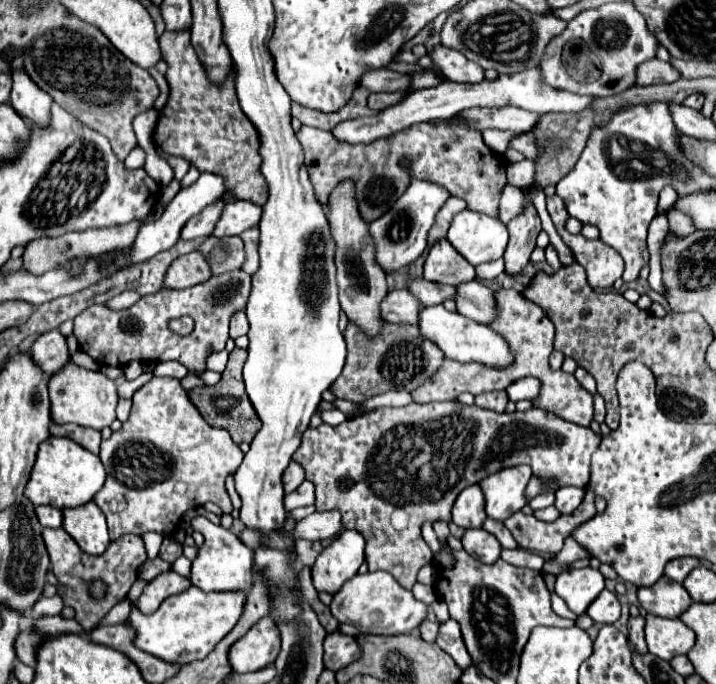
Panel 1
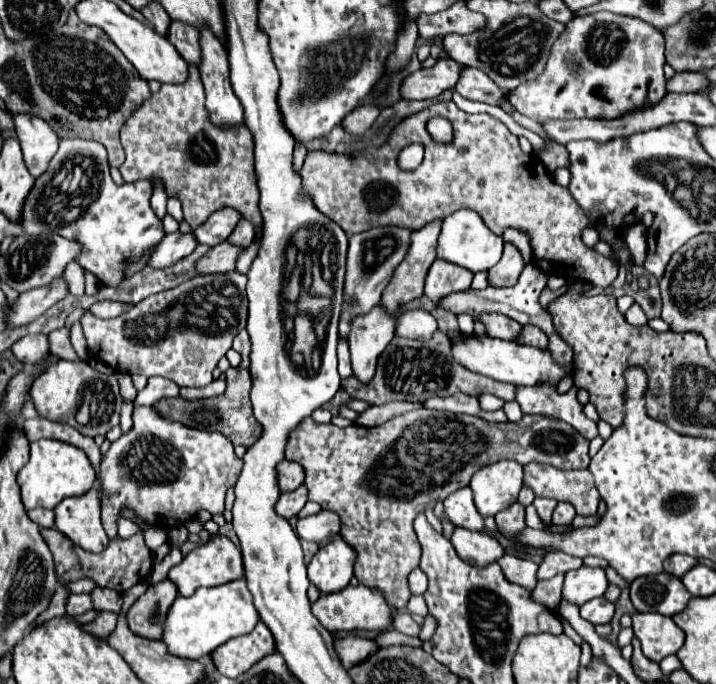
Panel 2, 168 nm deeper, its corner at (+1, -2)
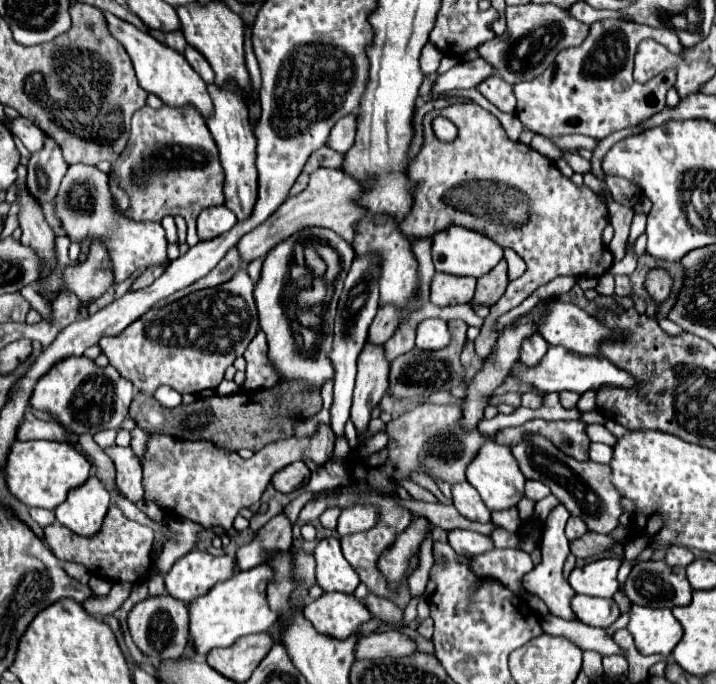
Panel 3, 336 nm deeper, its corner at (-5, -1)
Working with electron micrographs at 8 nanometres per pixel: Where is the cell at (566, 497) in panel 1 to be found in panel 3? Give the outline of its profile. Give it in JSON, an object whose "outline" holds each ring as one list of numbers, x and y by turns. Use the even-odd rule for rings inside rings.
{"outline":[[570,516,570,518,568,518,568,524,566,524,566,536,568,536,570,542,576,540,576,538,580,538,580,536,586,534,586,532,588,532,588,528,586,528,586,524,584,524,578,516]]}

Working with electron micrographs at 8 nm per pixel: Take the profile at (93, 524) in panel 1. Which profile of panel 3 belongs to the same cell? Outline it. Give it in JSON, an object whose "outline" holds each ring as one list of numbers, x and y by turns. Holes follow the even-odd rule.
{"outline":[[90,476,88,484,82,484,68,492,68,498,54,510,56,520,76,532,78,536,94,536,100,532,104,516,110,508,110,496,104,484]]}

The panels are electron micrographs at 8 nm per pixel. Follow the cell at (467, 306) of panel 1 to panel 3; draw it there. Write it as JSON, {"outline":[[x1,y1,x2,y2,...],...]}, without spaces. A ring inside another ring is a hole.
{"outline":[[534,332,534,336,524,340,524,344,520,346,520,360,526,366,534,366,540,362,540,358,546,354,546,350,548,350,548,342,538,332]]}

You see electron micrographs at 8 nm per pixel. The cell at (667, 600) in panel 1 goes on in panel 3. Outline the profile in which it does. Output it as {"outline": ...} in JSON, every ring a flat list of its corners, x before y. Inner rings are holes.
{"outline":[[664,560,638,562,624,586,632,604,648,608,676,608,692,600,692,586,684,568,672,568]]}

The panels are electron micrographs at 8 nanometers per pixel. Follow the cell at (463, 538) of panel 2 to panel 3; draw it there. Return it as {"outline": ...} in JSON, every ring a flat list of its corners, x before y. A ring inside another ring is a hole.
{"outline":[[450,530,448,542,458,554,468,556,468,558,480,556,494,548,494,542,490,536,484,536,484,534,472,532,472,530]]}

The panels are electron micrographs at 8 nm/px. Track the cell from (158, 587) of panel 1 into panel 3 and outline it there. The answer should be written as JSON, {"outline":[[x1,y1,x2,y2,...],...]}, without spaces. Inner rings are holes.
{"outline":[[168,594,164,596,148,596,138,602,128,614,128,628,134,644,148,654,152,660,168,660,180,658,188,644,188,608,182,600,176,600]]}

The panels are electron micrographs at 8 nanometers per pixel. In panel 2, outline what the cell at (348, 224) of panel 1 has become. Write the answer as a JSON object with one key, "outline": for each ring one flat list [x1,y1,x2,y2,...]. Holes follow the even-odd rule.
{"outline":[[378,305,370,313,366,313,366,317,358,317,358,321,354,321,348,345,350,345,352,371,360,383,368,385,372,381,376,371,376,361,380,353,386,349,386,345,392,341,394,327,396,319,384,317]]}

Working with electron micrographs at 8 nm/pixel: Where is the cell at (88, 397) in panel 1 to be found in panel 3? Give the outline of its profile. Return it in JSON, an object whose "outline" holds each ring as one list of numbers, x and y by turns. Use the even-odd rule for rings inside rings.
{"outline":[[72,356,60,360,48,376,44,376,30,398,30,404,42,412,48,412,62,426,76,434,96,434,100,430,118,428,128,414,128,404,134,398,134,388,116,372,116,368,100,368,86,356]]}

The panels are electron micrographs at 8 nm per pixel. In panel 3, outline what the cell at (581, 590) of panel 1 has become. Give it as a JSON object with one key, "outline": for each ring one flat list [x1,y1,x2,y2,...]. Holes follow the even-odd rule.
{"outline":[[608,556,602,560,590,562,582,568,574,568,568,582,576,590,576,594,612,598,614,592,620,588,616,580,618,568,620,568,620,558]]}

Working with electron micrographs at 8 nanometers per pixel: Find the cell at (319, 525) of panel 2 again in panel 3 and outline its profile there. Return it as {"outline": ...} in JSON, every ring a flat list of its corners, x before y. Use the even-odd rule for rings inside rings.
{"outline":[[354,506,354,508,342,510,336,532,340,536,348,536,354,532,364,532,364,530,372,528,374,524,376,524,376,508,374,506,366,506,366,508]]}

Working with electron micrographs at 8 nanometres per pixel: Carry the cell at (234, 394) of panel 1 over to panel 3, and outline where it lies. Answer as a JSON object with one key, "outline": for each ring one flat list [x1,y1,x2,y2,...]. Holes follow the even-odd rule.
{"outline":[[282,382,276,388,256,392,236,392,230,396,198,398,196,402,176,408,164,408,154,396,136,394,130,406,130,418,146,432,168,432,180,440,210,440,224,450,238,452,250,448,258,452,270,442,280,438,292,438,292,426,296,420,306,420,322,410,320,392,306,392,302,384]]}

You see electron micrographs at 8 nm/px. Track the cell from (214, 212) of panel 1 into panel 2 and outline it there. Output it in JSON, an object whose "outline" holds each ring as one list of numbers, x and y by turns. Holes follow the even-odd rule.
{"outline":[[180,231,170,233,152,251,152,255,148,259,148,267,152,267,152,269,166,269,166,267,174,265,176,261,188,257,194,249,196,249,196,241,194,241,192,233,190,235,182,235]]}

